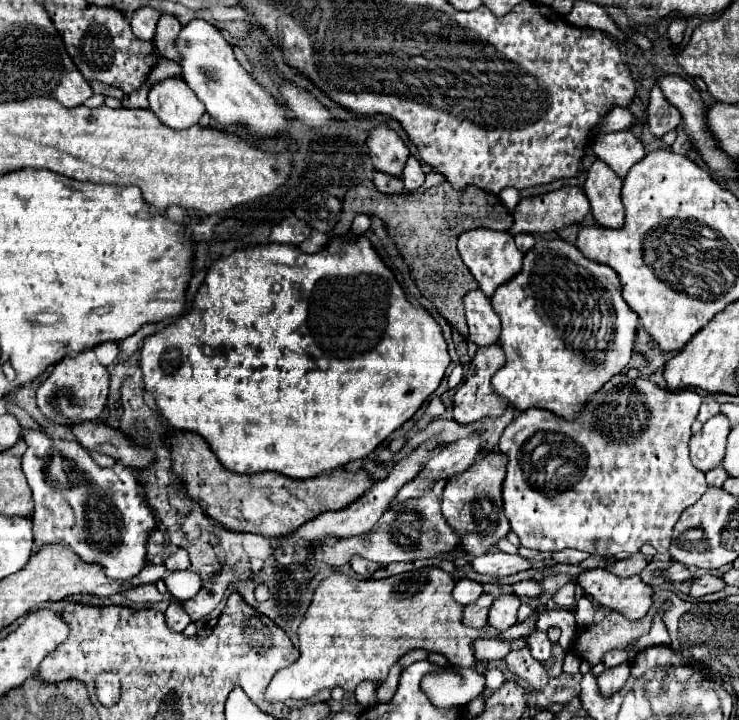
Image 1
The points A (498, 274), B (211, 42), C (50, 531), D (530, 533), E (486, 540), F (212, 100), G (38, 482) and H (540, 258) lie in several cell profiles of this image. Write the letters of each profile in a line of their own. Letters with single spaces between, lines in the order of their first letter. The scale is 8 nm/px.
A
B F
C G
D
E
H

